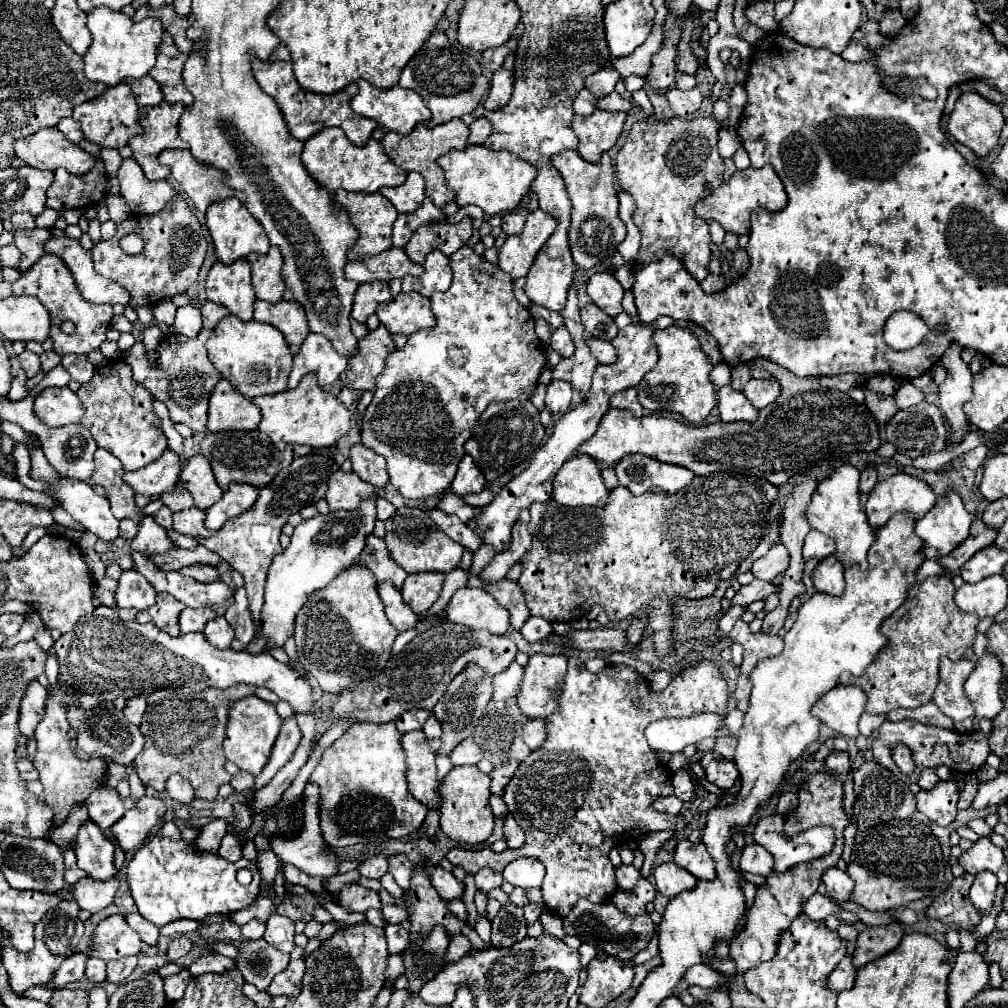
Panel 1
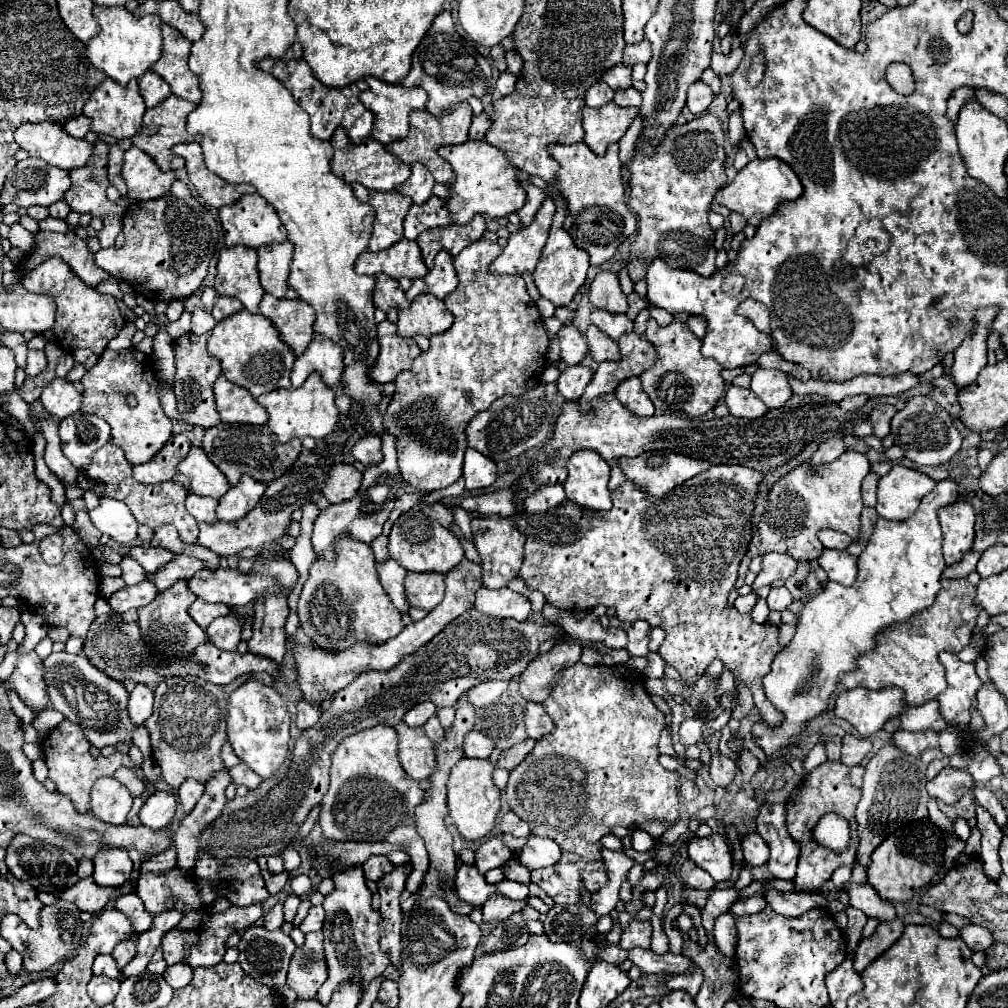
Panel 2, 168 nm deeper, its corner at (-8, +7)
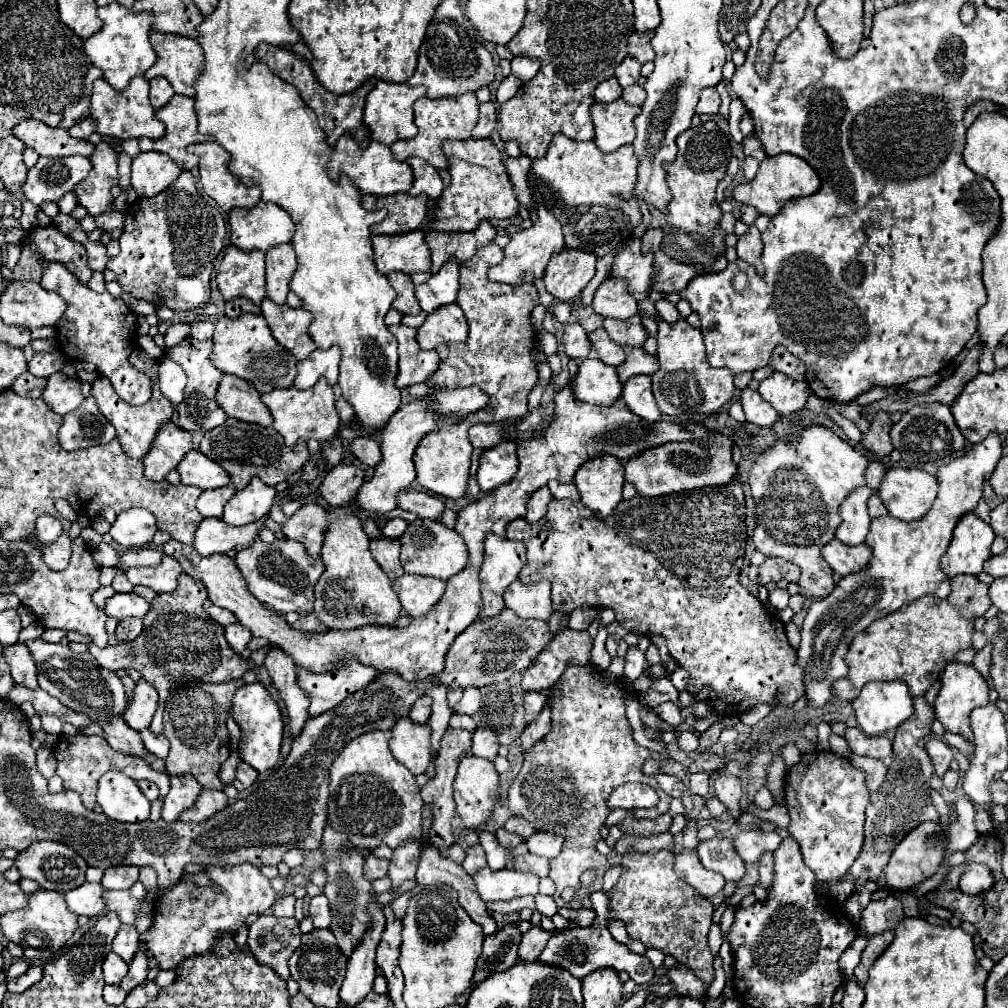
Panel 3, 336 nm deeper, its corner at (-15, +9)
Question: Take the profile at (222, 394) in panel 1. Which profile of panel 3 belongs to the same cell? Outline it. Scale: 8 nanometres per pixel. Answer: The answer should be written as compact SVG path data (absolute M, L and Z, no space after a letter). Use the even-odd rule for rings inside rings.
M224 374L216 392L216 402L230 418L240 418L260 426L272 426L272 414L260 400L256 388L238 376Z

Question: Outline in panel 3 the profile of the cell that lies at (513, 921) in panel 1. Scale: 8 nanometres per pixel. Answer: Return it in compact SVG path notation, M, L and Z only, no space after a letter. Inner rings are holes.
M518 922L504 924L496 934L486 936L480 960L474 972L474 984L484 980L488 974L506 970L518 960L518 946L522 942L522 932L518 930Z

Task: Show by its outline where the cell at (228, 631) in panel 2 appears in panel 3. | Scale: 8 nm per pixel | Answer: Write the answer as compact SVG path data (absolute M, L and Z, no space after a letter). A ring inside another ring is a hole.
M234 622L234 624L226 626L226 640L228 640L230 648L232 648L236 654L242 654L242 652L246 650L246 646L248 646L250 638L252 638L250 630L248 630L248 628L244 628L242 624Z

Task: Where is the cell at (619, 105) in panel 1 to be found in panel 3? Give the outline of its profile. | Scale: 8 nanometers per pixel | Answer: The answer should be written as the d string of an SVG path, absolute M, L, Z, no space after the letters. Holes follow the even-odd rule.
M634 84L634 86L628 86L628 88L624 88L624 92L622 92L622 98L624 98L628 104L640 106L640 104L646 100L646 92L644 92L644 88L642 88L642 86Z

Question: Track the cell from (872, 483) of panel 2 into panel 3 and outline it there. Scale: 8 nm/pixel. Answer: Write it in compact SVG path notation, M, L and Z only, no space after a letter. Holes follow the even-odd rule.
M874 492L874 494L870 496L870 500L868 500L868 512L870 512L872 518L878 518L878 516L888 514L888 512L886 512L886 506L882 504L882 500L880 500L880 496L878 496L878 492Z

